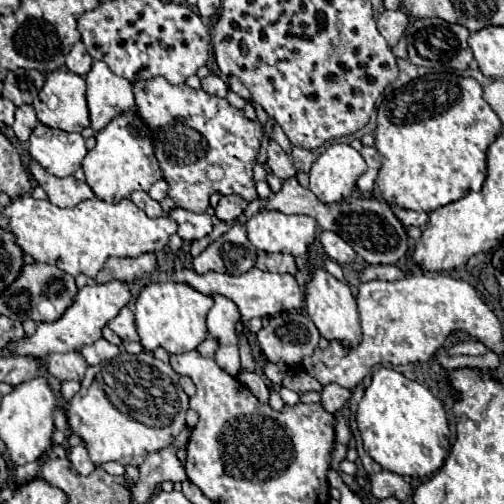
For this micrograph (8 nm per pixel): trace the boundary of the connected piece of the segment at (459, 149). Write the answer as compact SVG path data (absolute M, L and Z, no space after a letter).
M444 73L442 77L438 77L438 75L422 75L422 77L418 77L418 79L408 81L406 85L398 87L398 89L394 89L394 87L390 85L390 87L384 91L384 101L380 103L377 113L377 127L374 137L376 137L376 149L378 149L378 152L382 155L382 167L380 167L380 175L378 175L378 179L376 179L376 185L378 185L378 191L380 191L380 195L384 197L386 203L398 205L398 207L402 207L402 209L412 209L412 211L426 211L426 213L430 213L430 211L434 211L434 209L438 209L438 207L442 207L442 205L448 205L448 203L452 203L452 201L462 199L468 191L478 191L478 189L480 189L478 183L482 185L484 179L486 179L486 151L488 151L490 143L500 135L502 123L500 123L498 115L492 111L492 107L488 107L488 103L484 101L484 97L482 97L482 87L480 87L480 83L478 83L476 79L458 77L456 73Z

